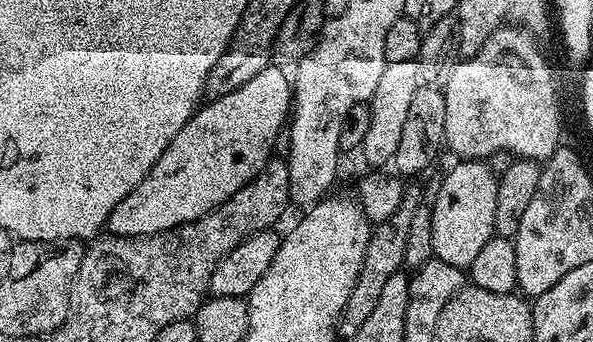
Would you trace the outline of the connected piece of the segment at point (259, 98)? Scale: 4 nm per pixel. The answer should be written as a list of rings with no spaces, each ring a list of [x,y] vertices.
[[[270,66],[255,74],[251,82],[243,82],[239,90],[223,94],[218,100],[202,103],[183,130],[171,138],[171,146],[163,150],[159,162],[151,166],[147,178],[111,210],[107,217],[108,231],[114,236],[146,236],[163,230],[171,230],[183,222],[191,222],[213,208],[217,208],[231,194],[235,194],[244,184],[251,182],[261,173],[265,164],[274,155],[273,143],[277,135],[282,135],[291,116],[291,80],[286,69],[281,66]]]

